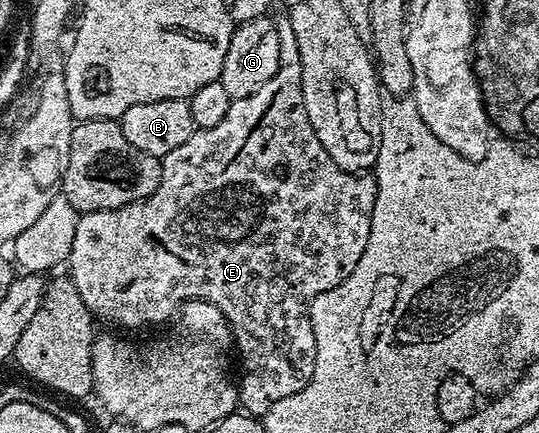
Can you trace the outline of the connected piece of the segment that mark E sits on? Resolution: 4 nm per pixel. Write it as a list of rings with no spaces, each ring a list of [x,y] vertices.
[[[289,21],[283,22],[279,26],[280,33],[280,66],[276,77],[272,77],[272,81],[268,81],[268,85],[260,85],[260,89],[256,89],[256,93],[252,93],[252,97],[244,97],[243,99],[233,100],[228,109],[228,113],[224,113],[224,121],[220,121],[220,125],[212,125],[212,129],[198,129],[192,137],[188,137],[188,141],[184,141],[184,145],[180,145],[176,149],[172,149],[172,153],[161,156],[162,160],[162,180],[156,189],[156,193],[152,193],[147,199],[143,199],[141,203],[130,203],[126,207],[120,209],[112,209],[111,211],[88,211],[78,216],[78,224],[76,225],[76,237],[72,237],[72,249],[68,260],[68,277],[76,285],[76,293],[80,293],[80,301],[84,301],[84,305],[90,310],[90,314],[95,320],[111,323],[114,327],[127,327],[128,330],[134,331],[137,327],[150,327],[153,323],[166,323],[170,318],[175,318],[176,312],[181,308],[182,304],[188,299],[203,299],[212,305],[216,305],[216,309],[220,309],[220,313],[224,313],[224,317],[230,323],[232,332],[232,343],[236,348],[236,355],[242,358],[242,379],[240,375],[240,403],[243,408],[251,416],[265,416],[266,410],[272,405],[276,405],[276,401],[284,401],[284,397],[292,397],[292,393],[300,393],[304,389],[304,385],[308,385],[308,381],[314,372],[316,365],[316,337],[312,333],[312,321],[310,320],[309,306],[312,300],[324,293],[328,289],[332,289],[336,285],[340,285],[348,277],[348,273],[352,273],[352,269],[356,269],[356,261],[360,261],[360,257],[364,253],[364,249],[368,245],[368,237],[372,229],[372,209],[376,205],[376,193],[378,192],[378,181],[370,173],[355,173],[353,171],[345,171],[340,169],[340,165],[336,165],[336,161],[332,161],[332,157],[328,157],[328,149],[324,149],[324,145],[320,145],[320,137],[316,137],[316,133],[312,129],[312,121],[308,121],[308,112],[304,110],[304,89],[302,88],[302,62],[300,61],[300,53],[296,45],[296,33],[292,33],[292,25]]]

